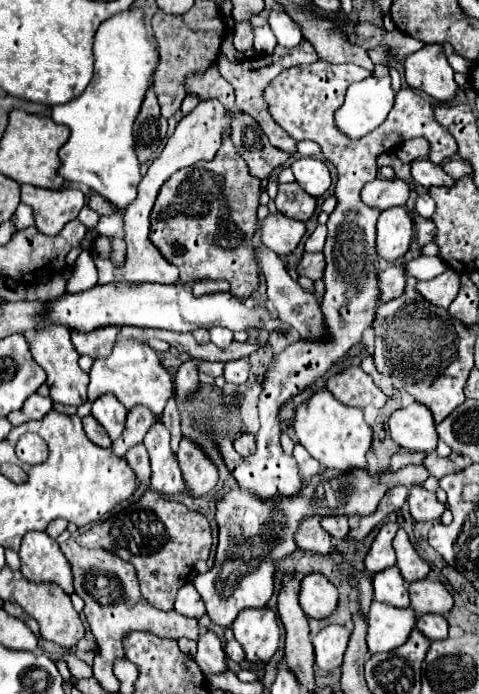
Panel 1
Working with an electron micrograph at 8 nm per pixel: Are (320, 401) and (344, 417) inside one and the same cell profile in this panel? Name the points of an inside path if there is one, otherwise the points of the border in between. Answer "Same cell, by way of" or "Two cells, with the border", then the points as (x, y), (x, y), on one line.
Same cell, by way of (338, 410)

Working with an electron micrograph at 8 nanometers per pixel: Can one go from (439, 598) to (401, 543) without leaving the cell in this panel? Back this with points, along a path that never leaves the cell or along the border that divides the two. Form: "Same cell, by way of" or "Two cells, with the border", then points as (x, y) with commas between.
Two cells, with the border (408, 583), (415, 582), (415, 580), (422, 580), (423, 578), (430, 576)

